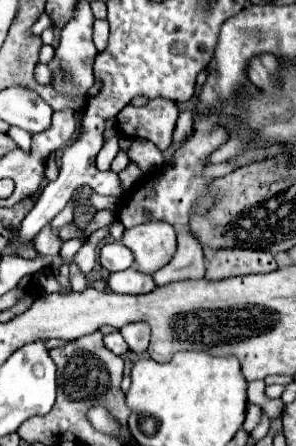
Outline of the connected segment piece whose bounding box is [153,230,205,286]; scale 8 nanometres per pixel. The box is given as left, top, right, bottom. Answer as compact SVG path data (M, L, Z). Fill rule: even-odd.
M179 230L177 252L167 266L153 274L157 286L177 282L181 278L203 278L205 276L205 256L201 244L189 234L189 230Z

